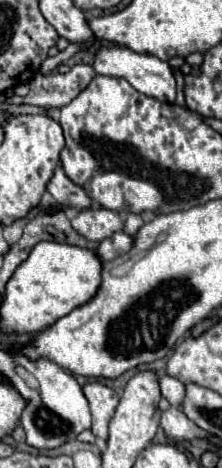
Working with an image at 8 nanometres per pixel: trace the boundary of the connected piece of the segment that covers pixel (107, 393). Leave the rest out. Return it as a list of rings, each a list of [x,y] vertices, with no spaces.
[[[97,381],[83,385],[83,395],[87,397],[89,407],[91,407],[91,415],[93,415],[91,431],[93,431],[93,435],[107,439],[107,425],[109,425],[111,415],[117,409],[119,395],[111,387],[97,383]]]

